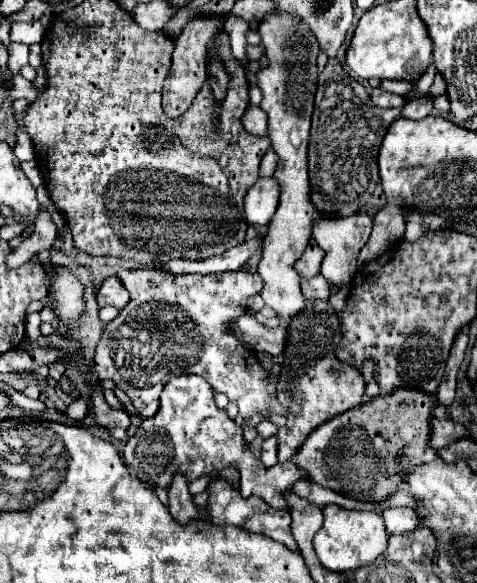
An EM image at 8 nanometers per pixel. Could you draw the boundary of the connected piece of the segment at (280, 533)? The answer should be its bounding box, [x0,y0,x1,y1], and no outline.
[208,481,298,551]

